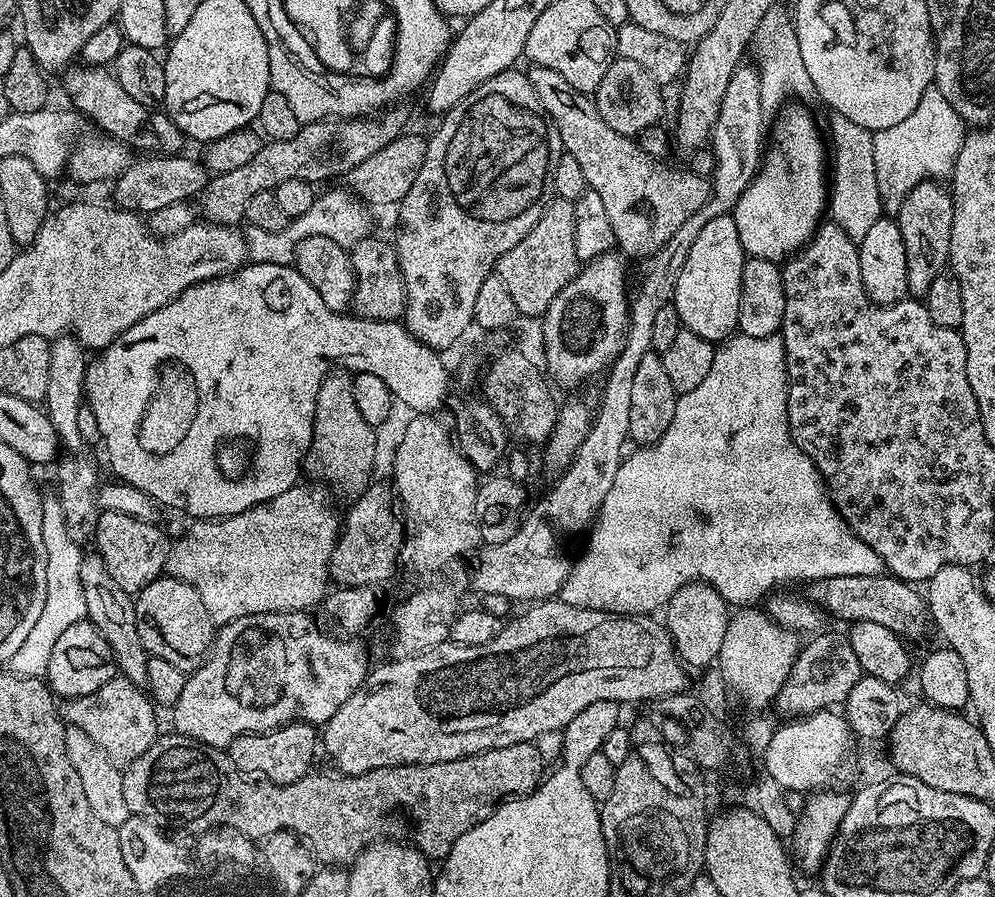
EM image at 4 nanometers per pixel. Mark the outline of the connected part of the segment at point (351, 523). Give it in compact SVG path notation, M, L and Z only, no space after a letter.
M369 483L363 492L355 497L352 509L342 520L342 531L336 541L336 549L328 563L328 574L331 583L345 588L366 588L380 586L383 580L388 580L396 572L396 559L399 561L404 547L404 526L394 503L394 488L391 483Z

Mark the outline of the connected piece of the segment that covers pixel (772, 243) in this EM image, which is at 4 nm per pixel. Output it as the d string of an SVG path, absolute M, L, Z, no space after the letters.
M792 102L777 113L770 128L770 143L763 153L757 174L746 186L746 190L738 198L736 207L730 213L732 221L738 226L738 238L748 256L777 262L787 260L793 252L807 244L808 239L816 233L816 229L822 223L820 215L825 215L830 189L829 177L826 174L824 177L826 140L824 136L820 137L815 118L803 106L803 103Z

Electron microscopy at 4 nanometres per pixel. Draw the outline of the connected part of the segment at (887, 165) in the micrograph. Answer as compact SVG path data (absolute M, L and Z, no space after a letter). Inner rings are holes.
M930 87L914 106L908 118L898 126L886 126L886 130L875 133L873 138L874 169L877 171L878 190L883 207L889 213L900 210L900 203L924 180L943 181L951 177L958 150L966 135L964 119L946 102L942 90ZM944 176L944 177L943 177Z

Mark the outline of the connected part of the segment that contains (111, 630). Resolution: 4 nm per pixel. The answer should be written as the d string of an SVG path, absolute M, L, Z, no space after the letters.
M85 555L81 564L82 572L79 574L79 580L85 595L86 618L99 630L110 646L119 673L135 684L145 685L148 681L145 664L148 655L137 632L136 605L133 597L119 589L114 583L114 578L106 574L106 566L100 556Z

